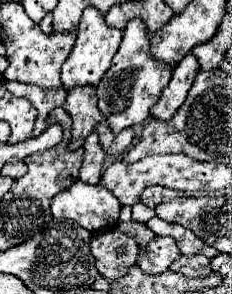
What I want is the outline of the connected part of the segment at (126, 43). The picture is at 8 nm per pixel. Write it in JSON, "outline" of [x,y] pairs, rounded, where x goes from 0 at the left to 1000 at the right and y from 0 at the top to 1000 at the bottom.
{"outline":[[[560,65],[534,92],[526,153],[491,187],[483,228],[457,241],[448,269],[431,269],[422,310],[422,364],[448,384],[491,452],[517,452],[534,432],[569,432],[621,418],[647,391],[647,364],[681,344],[690,310],[724,289],[733,255],[759,221],[690,214],[647,173],[647,119],[621,92],[612,65]]]}

